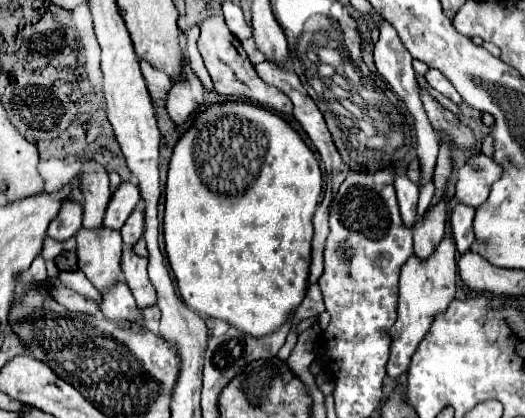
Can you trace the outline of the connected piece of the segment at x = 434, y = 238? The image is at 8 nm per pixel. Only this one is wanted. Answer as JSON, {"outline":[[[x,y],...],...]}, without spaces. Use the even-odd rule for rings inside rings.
{"outline":[[[442,196],[414,226],[414,252],[420,258],[428,258],[440,244],[448,222],[448,198]]]}

